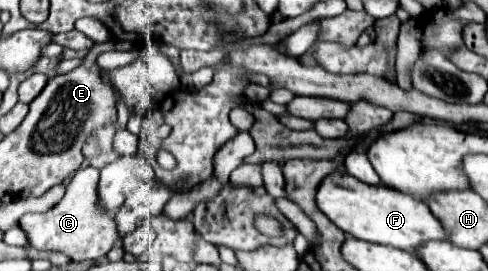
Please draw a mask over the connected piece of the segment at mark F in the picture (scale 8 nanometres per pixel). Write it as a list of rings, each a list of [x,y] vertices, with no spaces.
[[[334,172],[322,180],[316,194],[316,206],[340,230],[366,242],[392,246],[406,252],[418,252],[418,248],[430,240],[448,240],[442,222],[434,218],[434,214],[422,200],[410,194],[402,194],[394,188],[386,188],[382,184],[364,184],[354,176],[344,176],[340,172]]]

